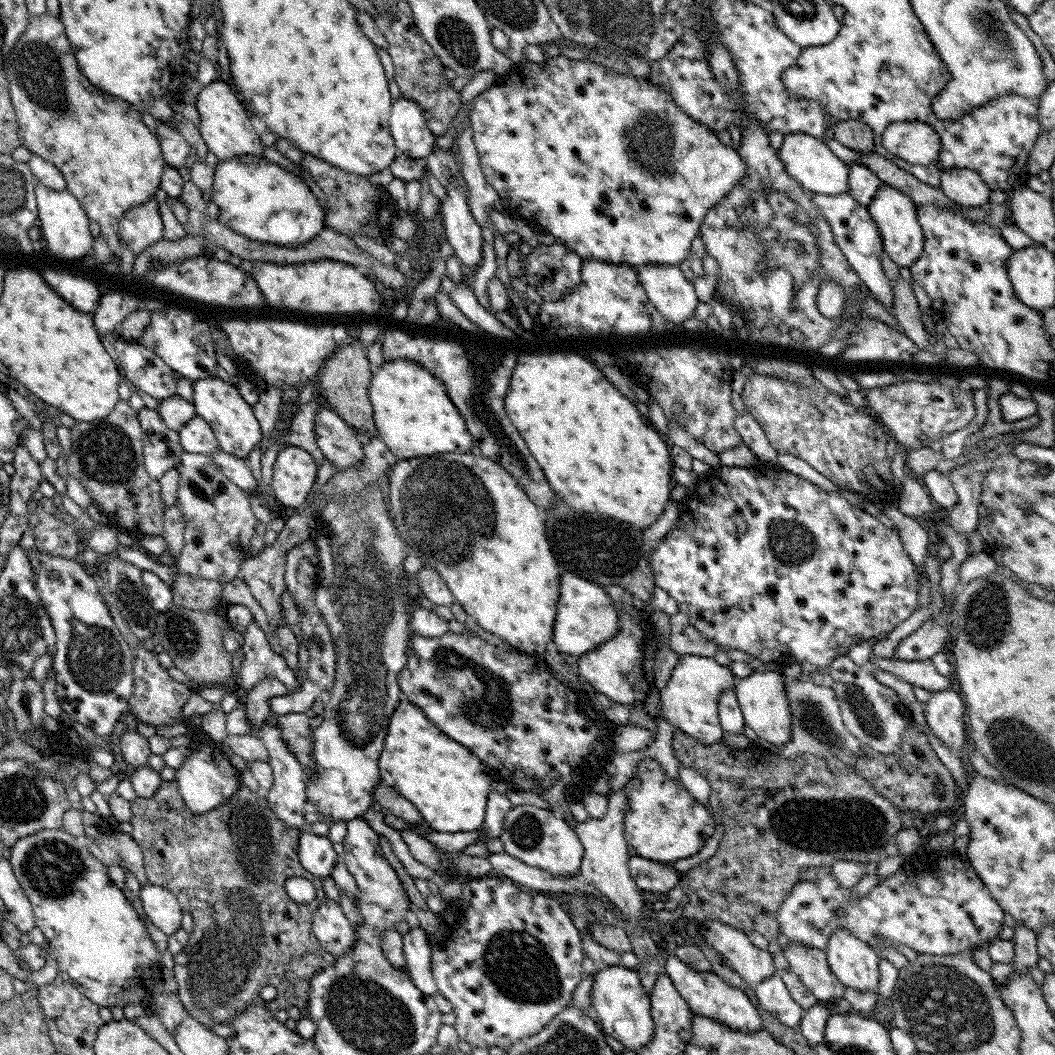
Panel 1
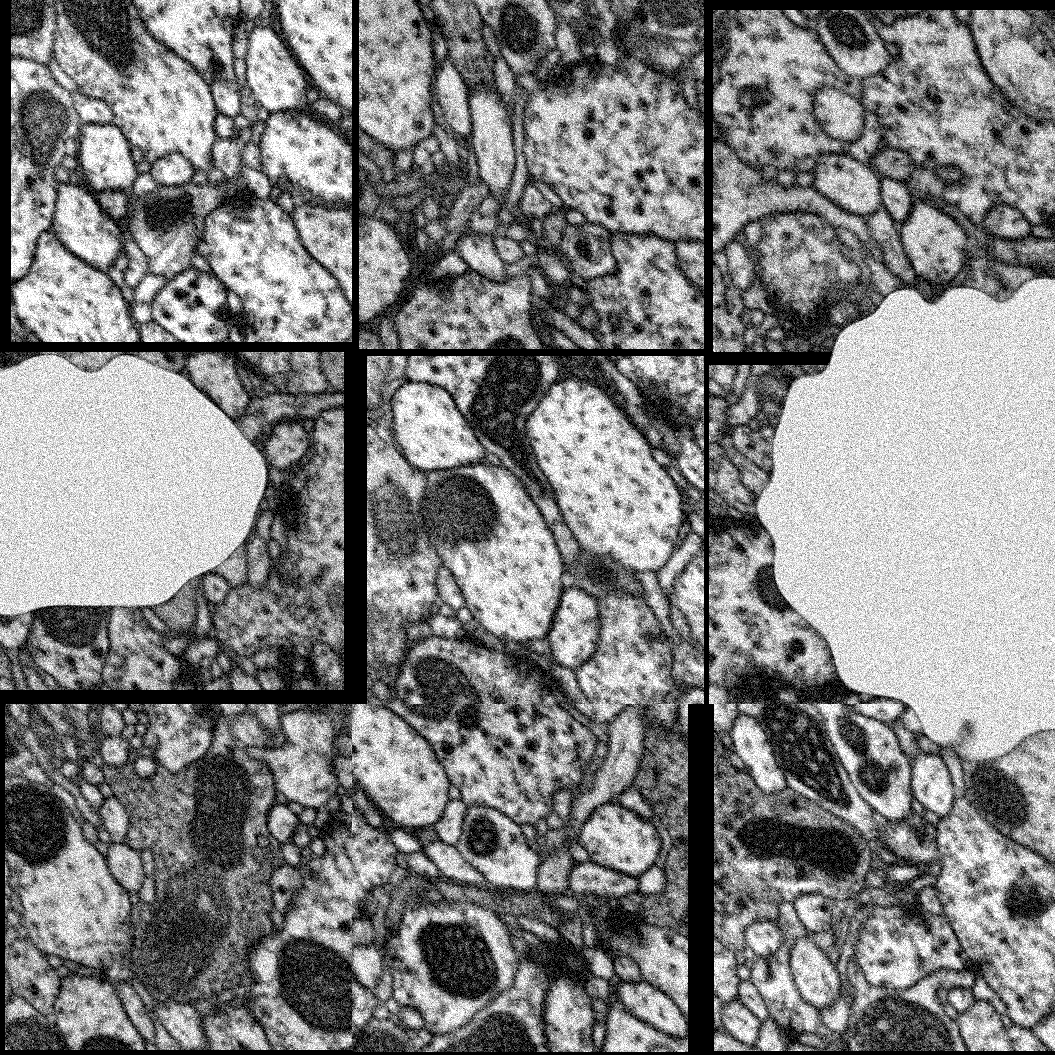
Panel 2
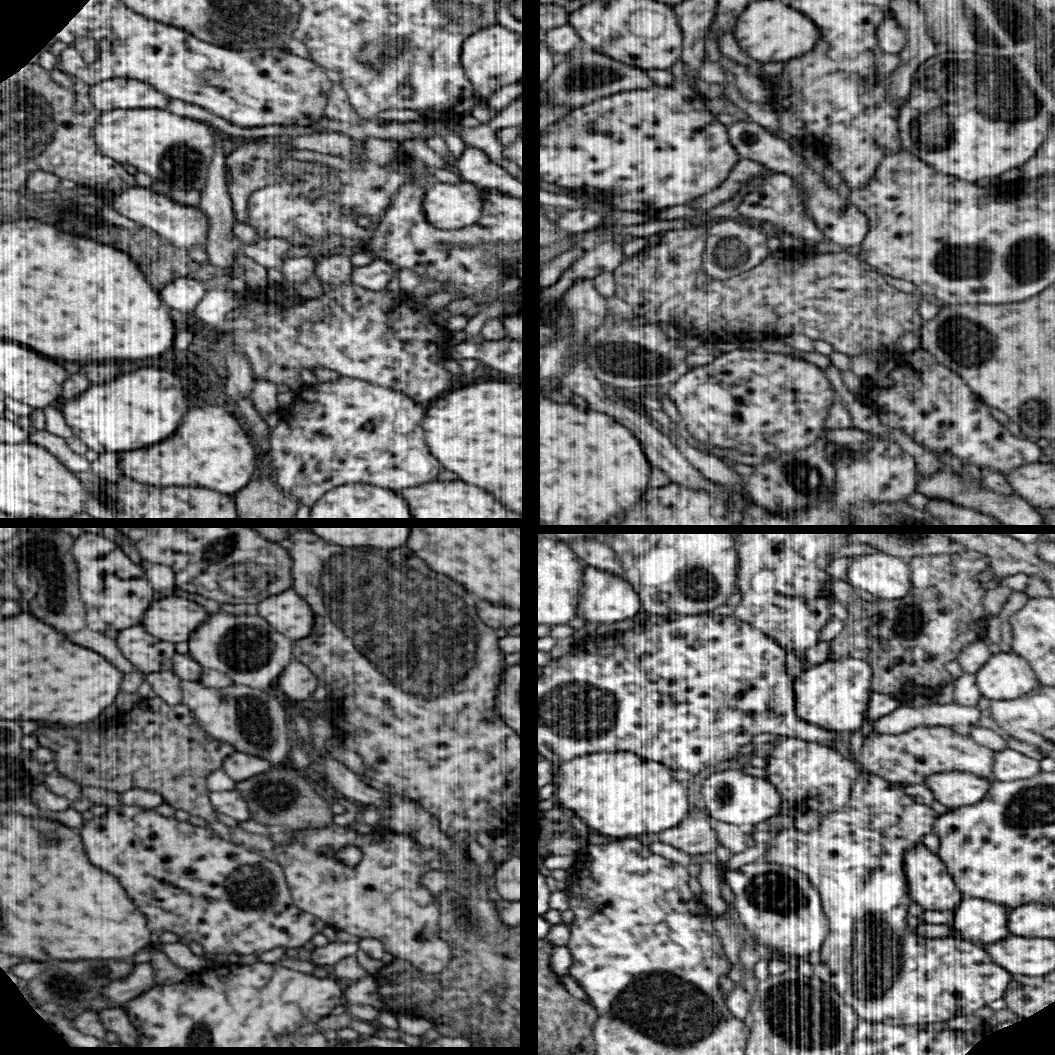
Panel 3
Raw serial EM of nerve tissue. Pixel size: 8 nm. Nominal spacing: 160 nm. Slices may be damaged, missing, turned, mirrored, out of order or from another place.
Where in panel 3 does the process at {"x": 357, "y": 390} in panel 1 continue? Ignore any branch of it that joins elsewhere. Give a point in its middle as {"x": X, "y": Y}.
{"x": 262, "y": 502}

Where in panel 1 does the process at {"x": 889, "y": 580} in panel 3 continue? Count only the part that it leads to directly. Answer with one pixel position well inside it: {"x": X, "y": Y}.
{"x": 762, "y": 697}

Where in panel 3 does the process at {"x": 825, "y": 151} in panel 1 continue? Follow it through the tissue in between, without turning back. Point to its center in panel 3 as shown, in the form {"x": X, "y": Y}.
{"x": 495, "y": 57}

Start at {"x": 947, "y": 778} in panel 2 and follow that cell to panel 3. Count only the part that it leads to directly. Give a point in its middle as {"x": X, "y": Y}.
{"x": 1041, "y": 485}

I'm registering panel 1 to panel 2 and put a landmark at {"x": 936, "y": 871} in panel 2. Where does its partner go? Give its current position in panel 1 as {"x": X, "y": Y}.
{"x": 958, "y": 827}

